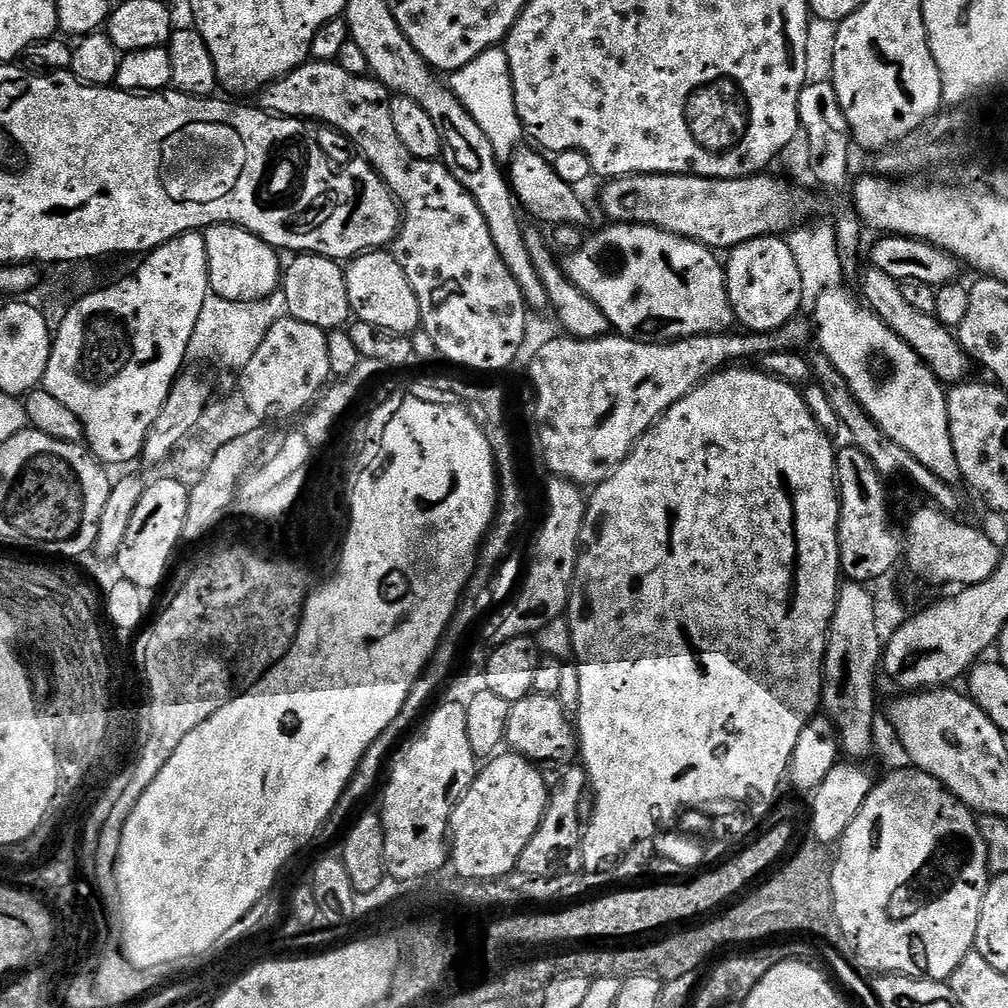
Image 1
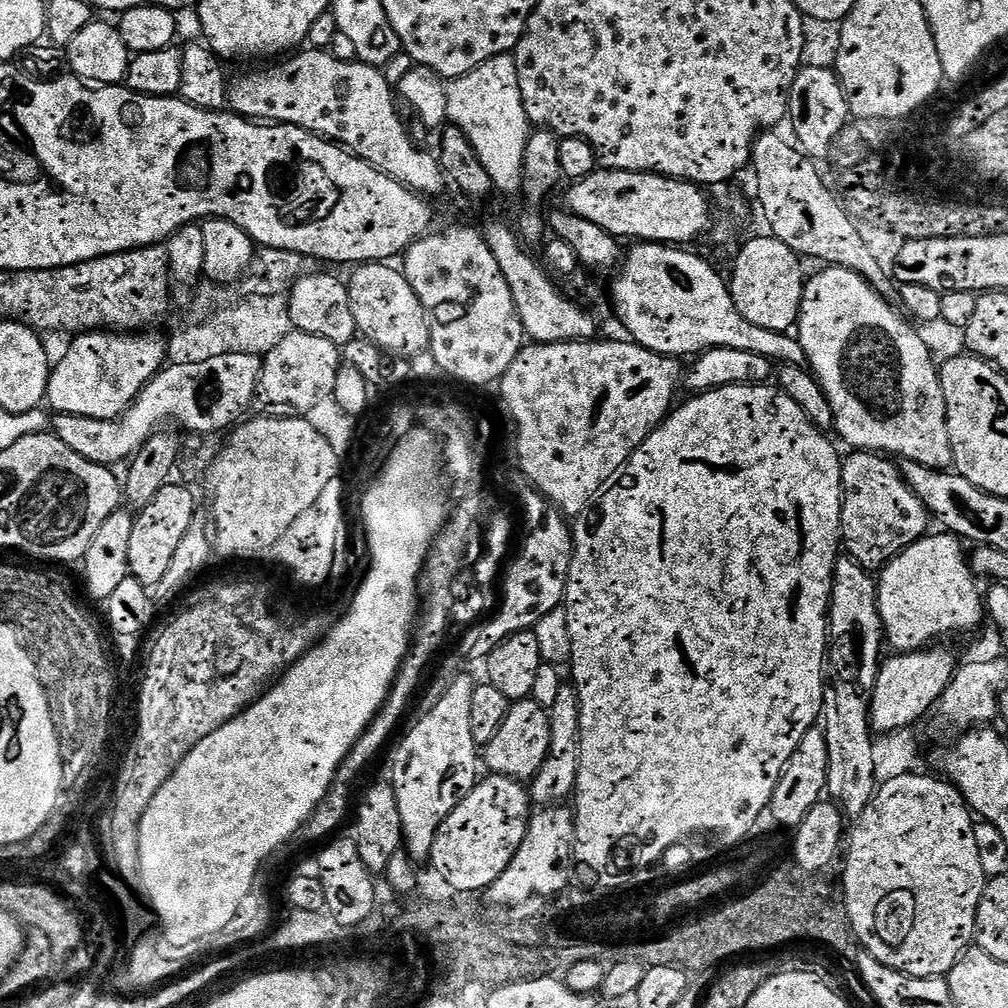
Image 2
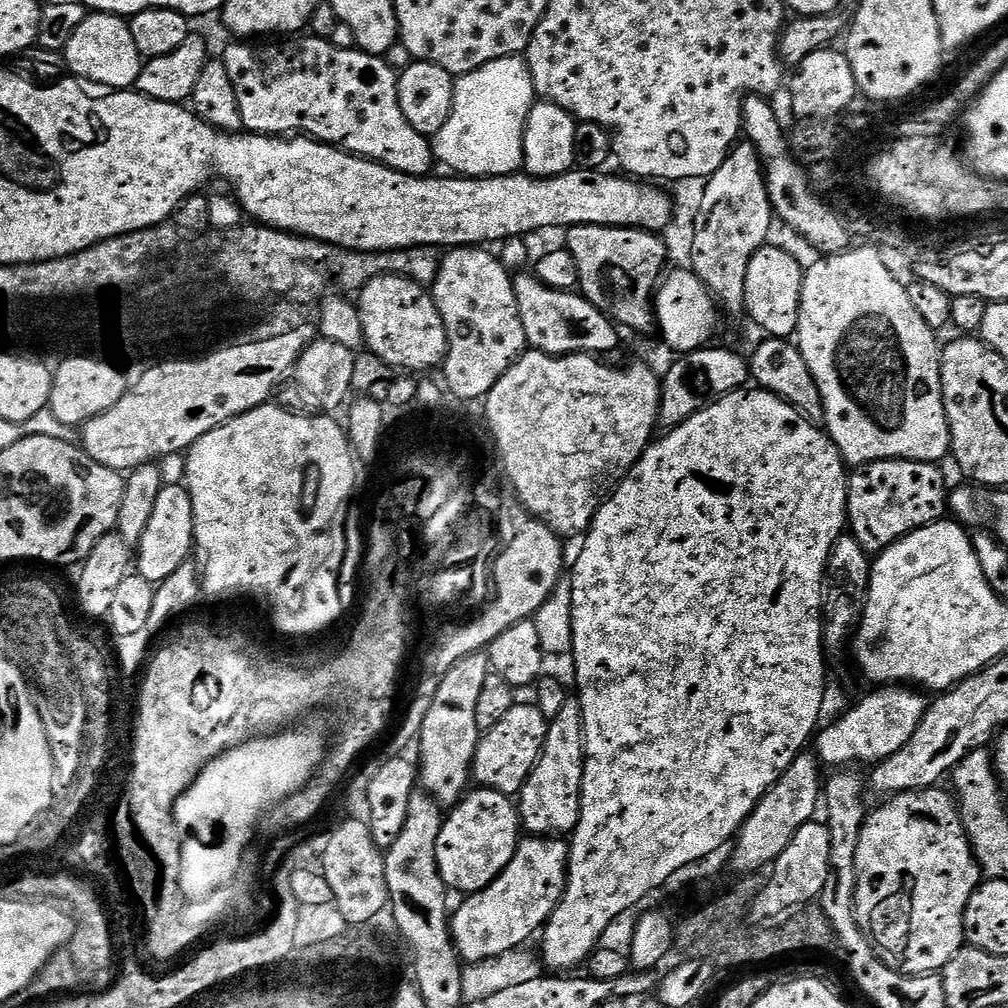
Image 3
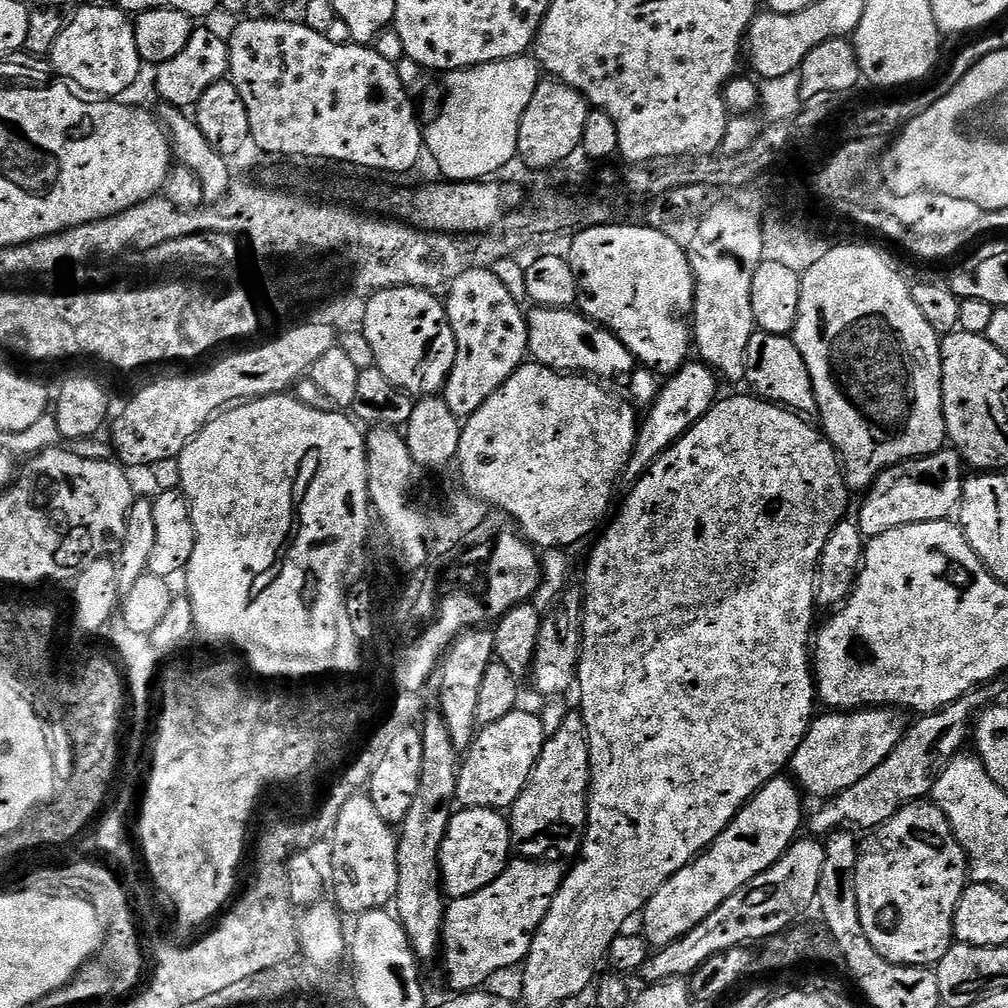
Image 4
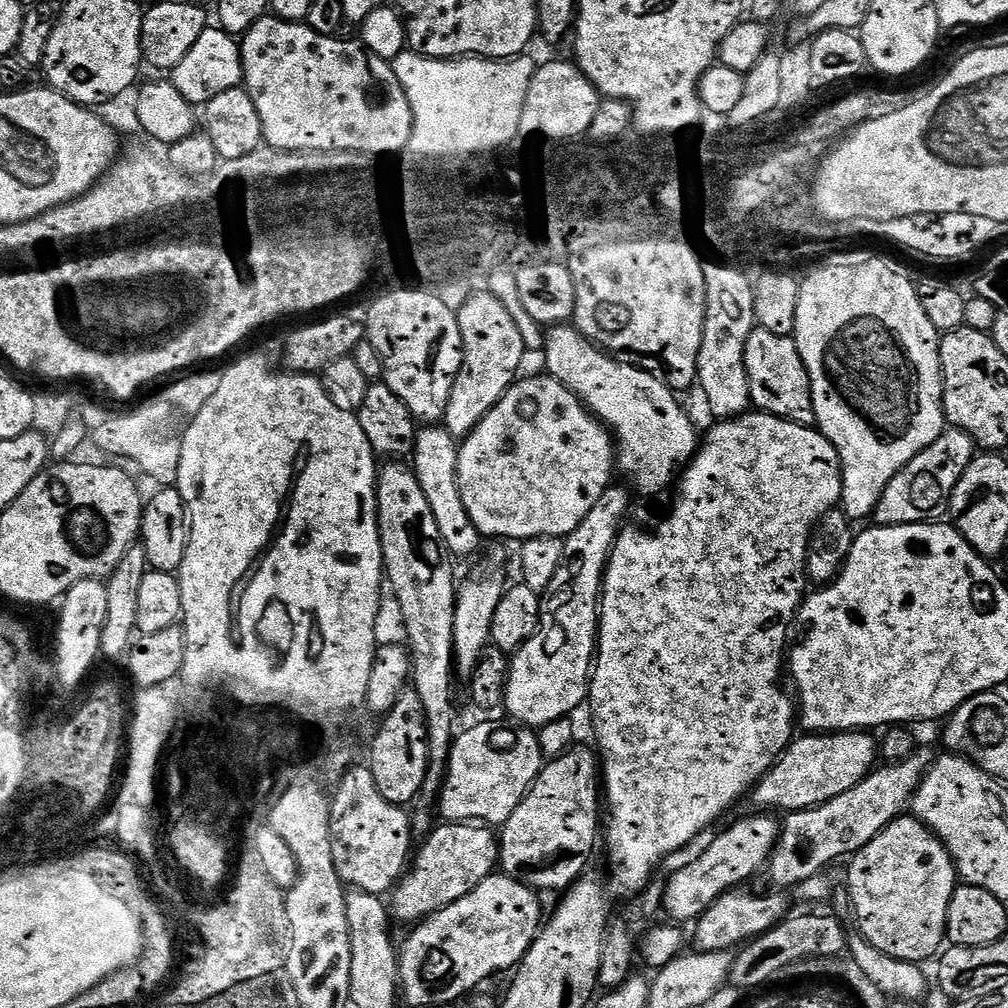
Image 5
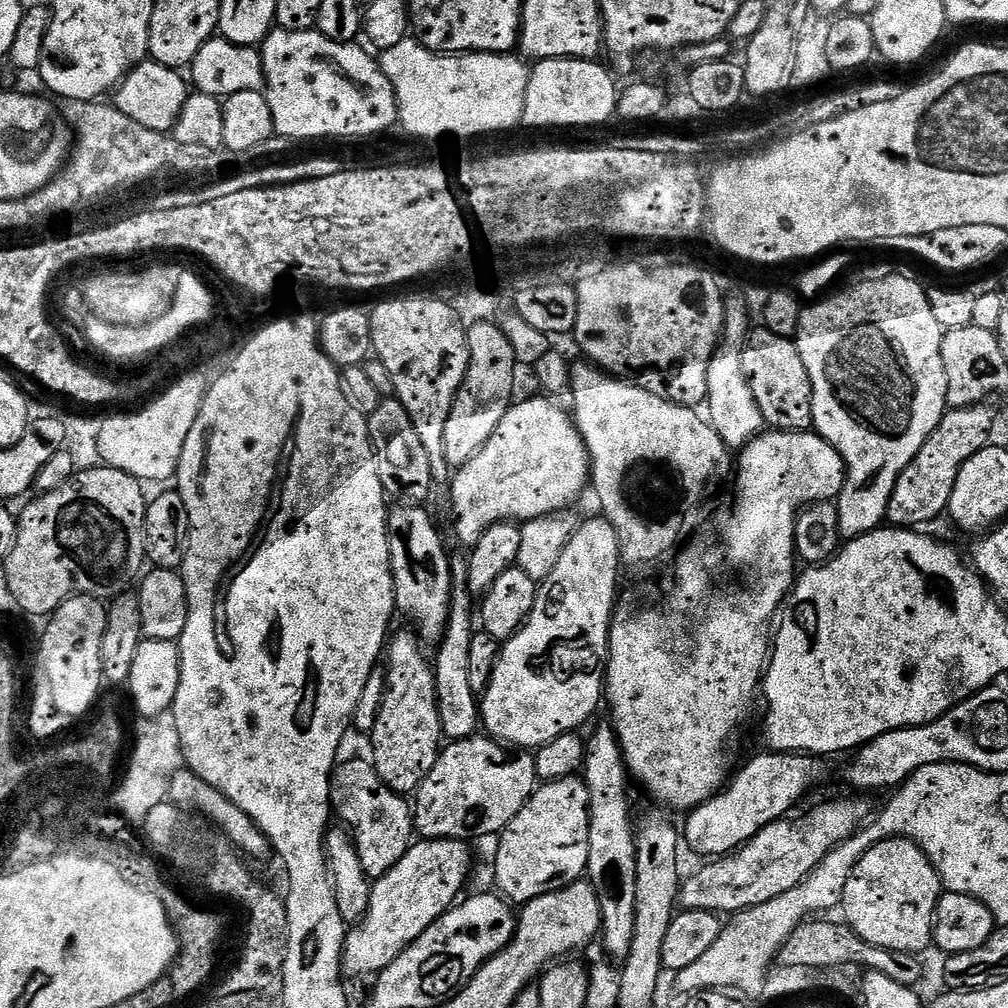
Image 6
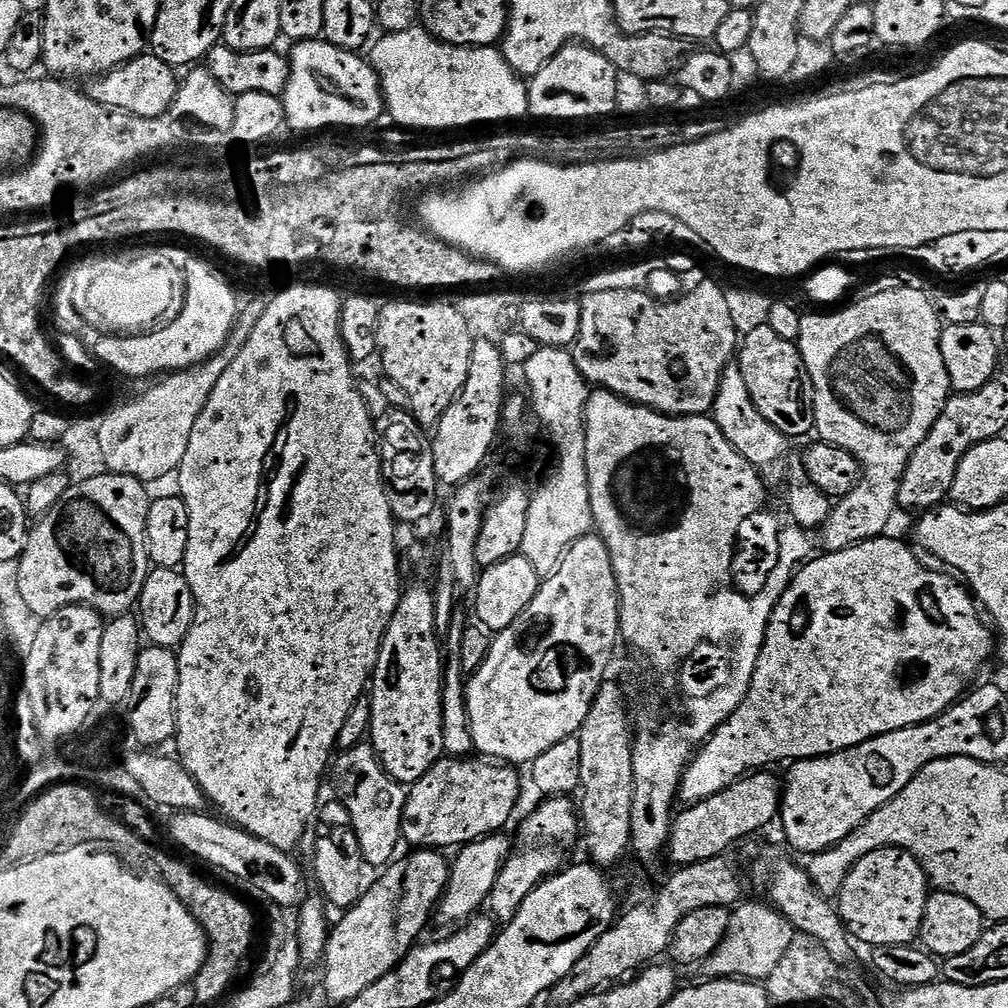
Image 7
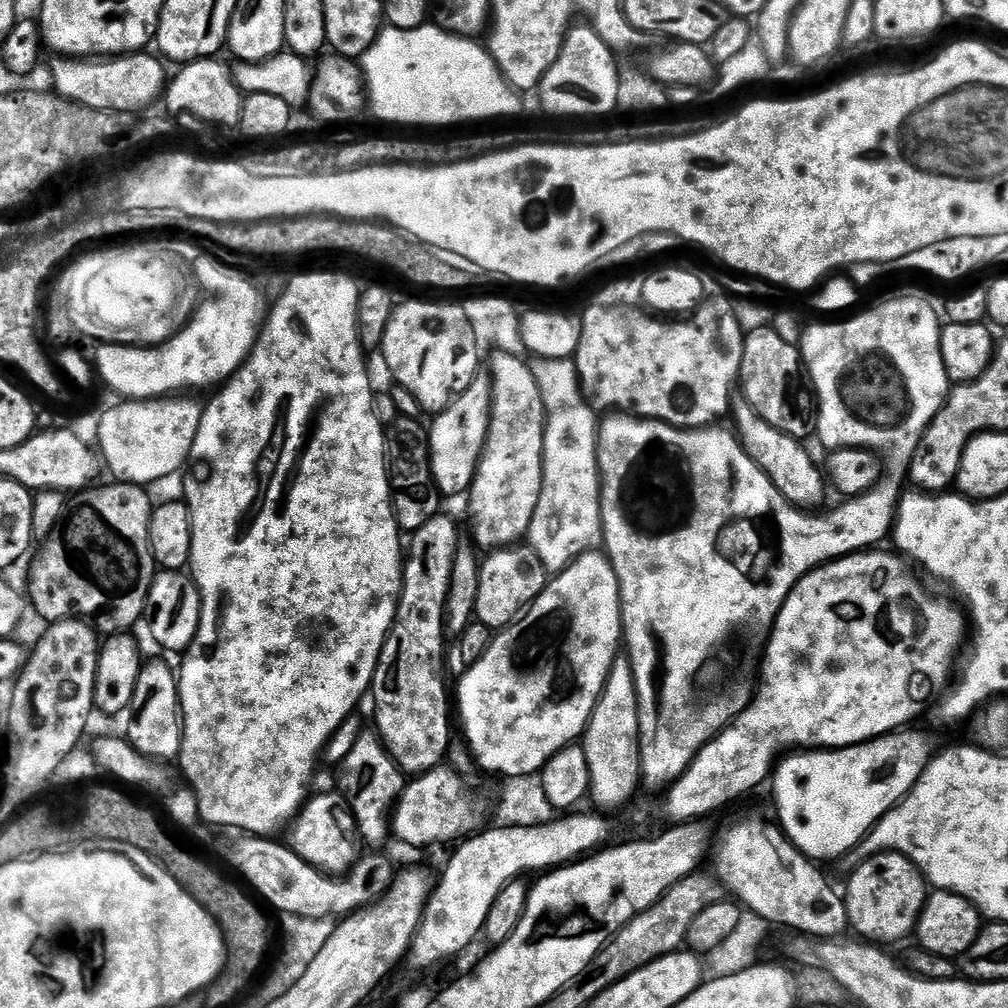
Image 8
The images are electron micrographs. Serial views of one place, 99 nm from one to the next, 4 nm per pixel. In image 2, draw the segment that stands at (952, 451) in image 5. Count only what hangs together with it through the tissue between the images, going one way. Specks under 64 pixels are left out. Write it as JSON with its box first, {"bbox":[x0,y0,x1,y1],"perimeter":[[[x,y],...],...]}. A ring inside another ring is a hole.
{"bbox":[840,450,930,573],"perimeter":[[[852,450],[847,454],[849,456],[845,455],[840,465],[844,491],[840,511],[842,548],[854,562],[875,573],[925,536],[929,531],[930,517],[928,509],[917,496],[909,495],[908,508],[904,505],[904,496],[900,493],[900,488],[905,487],[904,478],[899,467],[887,455],[867,450]]]}

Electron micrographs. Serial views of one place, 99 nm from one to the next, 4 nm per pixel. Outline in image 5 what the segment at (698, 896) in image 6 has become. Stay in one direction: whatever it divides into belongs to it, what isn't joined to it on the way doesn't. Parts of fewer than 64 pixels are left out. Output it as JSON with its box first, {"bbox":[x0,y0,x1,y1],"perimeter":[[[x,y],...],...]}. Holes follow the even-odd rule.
{"bbox":[766,749,934,890],"perimeter":[[[930,749],[913,751],[905,760],[885,763],[883,765],[885,768],[877,767],[868,773],[865,780],[858,782],[858,786],[846,790],[846,794],[838,794],[838,798],[830,798],[830,802],[822,802],[801,812],[787,813],[782,820],[780,842],[772,854],[772,859],[766,865],[766,873],[768,872],[769,878],[776,883],[775,887],[780,890],[789,890],[788,888],[792,887],[795,889],[810,878],[821,875],[825,871],[824,867],[834,863],[839,856],[851,858],[857,852],[861,852],[886,825],[892,823],[897,816],[905,815],[906,809],[911,805],[912,797],[916,795],[916,788],[933,763],[934,755],[932,756]]]}

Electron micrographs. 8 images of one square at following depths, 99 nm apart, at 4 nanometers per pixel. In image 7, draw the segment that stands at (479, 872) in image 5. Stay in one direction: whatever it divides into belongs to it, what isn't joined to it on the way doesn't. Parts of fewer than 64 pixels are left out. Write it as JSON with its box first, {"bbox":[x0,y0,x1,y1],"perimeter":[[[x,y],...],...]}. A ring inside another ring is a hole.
{"bbox":[322,850,449,1005],"perimeter":[[[416,850],[413,856],[405,860],[397,859],[379,873],[376,881],[361,895],[360,901],[343,913],[340,921],[335,921],[328,937],[328,948],[324,951],[322,969],[324,968],[324,996],[332,1004],[347,1005],[348,1001],[358,998],[366,986],[378,982],[388,972],[393,972],[400,961],[412,951],[421,939],[420,931],[434,916],[448,886],[449,861],[443,860],[436,850]]]}

